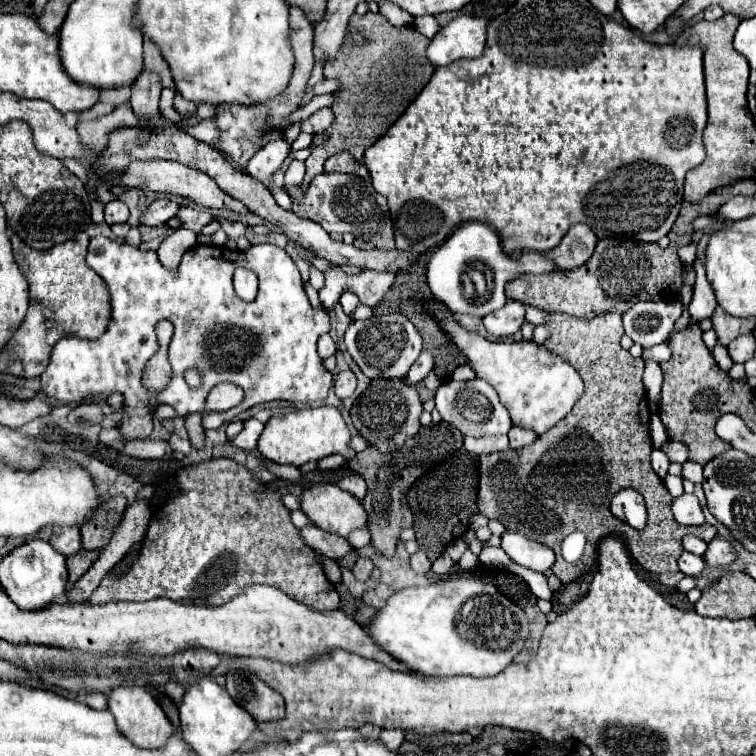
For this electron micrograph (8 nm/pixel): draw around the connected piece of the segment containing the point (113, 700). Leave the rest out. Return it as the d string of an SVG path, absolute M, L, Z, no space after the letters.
M116 687L110 695L108 709L116 717L118 729L136 745L142 749L160 749L168 743L168 739L176 733L170 719L162 711L162 707L156 703L156 699L144 689L144 687Z

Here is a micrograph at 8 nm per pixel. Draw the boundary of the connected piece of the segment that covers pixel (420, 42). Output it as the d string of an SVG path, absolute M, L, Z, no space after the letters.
M368 11L366 15L356 13L350 19L350 27L362 31L368 37L368 43L356 47L346 37L338 59L324 65L324 77L342 81L344 89L336 91L338 101L332 107L336 119L332 127L326 129L328 139L322 145L314 147L312 155L306 159L306 177L302 181L302 187L306 187L310 179L324 171L324 161L332 155L348 151L358 161L362 161L364 151L374 141L378 141L406 111L410 101L416 99L416 95L424 89L436 69L426 57L426 47L430 45L430 39L418 33L414 25L394 27L386 21L384 15Z

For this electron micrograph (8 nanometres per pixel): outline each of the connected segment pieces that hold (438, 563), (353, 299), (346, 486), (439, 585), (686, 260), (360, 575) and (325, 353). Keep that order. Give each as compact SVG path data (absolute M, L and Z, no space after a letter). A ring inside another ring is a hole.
M444 551L444 553L432 563L432 573L436 573L436 575L446 575L452 565L454 565L454 561L452 561L450 555Z
M344 291L344 295L340 295L340 305L342 305L342 309L344 309L344 313L348 315L348 317L352 317L352 313L356 311L356 307L358 307L358 297L352 293L352 291Z
M346 475L338 481L338 487L352 493L354 497L362 499L366 495L366 481L360 475Z
M450 577L426 587L396 591L386 601L386 607L378 611L372 625L368 625L368 633L394 659L426 677L494 677L524 649L524 641L530 635L530 623L524 609L504 597L494 585L486 585L476 577Z
M690 243L690 245L684 245L678 249L678 255L680 255L680 261L686 265L686 267L692 267L694 259L696 259L696 247L698 243Z
M358 557L358 561L356 561L356 565L354 565L352 573L356 575L356 579L360 579L360 581L366 581L366 579L370 577L372 569L374 569L374 563L372 563L368 557Z
M324 333L324 335L318 339L318 355L320 355L322 359L326 359L326 357L330 357L330 355L334 355L334 353L336 353L334 341L332 341L332 337L330 337L328 333Z

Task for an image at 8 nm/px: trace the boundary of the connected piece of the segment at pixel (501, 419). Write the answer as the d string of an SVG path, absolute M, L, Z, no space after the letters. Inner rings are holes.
M482 379L472 381L448 381L436 391L436 409L446 423L454 423L462 435L484 437L484 435L506 435L512 427L506 407L500 403L496 391Z

